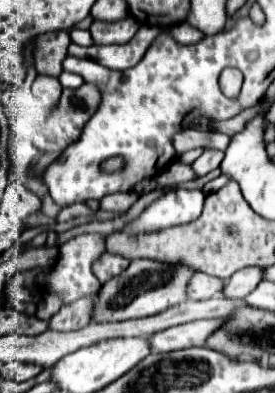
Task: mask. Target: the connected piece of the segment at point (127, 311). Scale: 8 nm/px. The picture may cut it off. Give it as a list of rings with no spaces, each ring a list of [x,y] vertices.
[[[136,259],[122,275],[102,285],[92,307],[92,321],[112,323],[112,321],[126,321],[126,319],[138,319],[162,313],[164,309],[178,305],[180,301],[186,299],[186,285],[190,277],[192,271],[186,269],[184,265],[164,265],[164,263],[154,263],[150,259]]]

